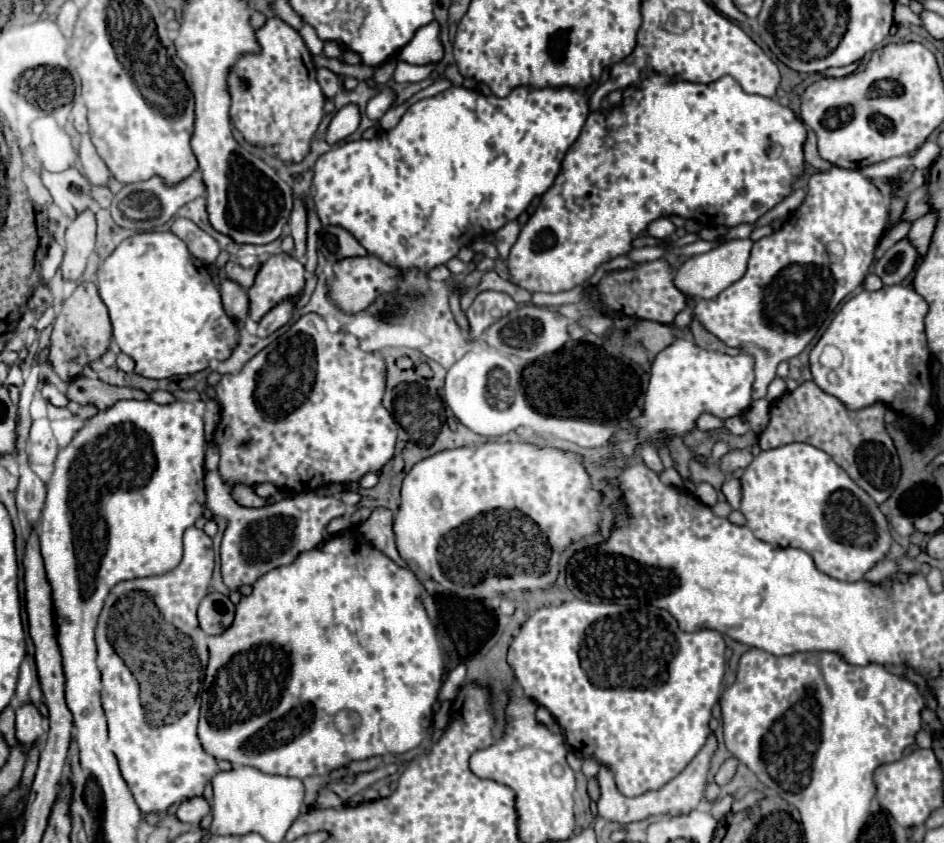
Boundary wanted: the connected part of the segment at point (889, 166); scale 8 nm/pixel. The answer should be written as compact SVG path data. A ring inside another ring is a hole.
M900 156L900 158L890 158L886 162L878 162L876 166L868 166L864 170L860 170L864 176L868 178L888 178L888 176L898 176L902 174L908 166L912 164L910 156Z

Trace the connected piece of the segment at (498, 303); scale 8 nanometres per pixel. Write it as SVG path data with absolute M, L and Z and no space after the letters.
M480 292L468 308L470 334L480 336L488 326L516 310L516 302L504 292Z

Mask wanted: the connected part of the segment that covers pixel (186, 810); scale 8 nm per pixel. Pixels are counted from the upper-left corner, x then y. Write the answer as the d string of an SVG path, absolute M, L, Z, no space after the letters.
M194 796L190 800L184 800L180 804L180 808L176 810L178 818L182 822L192 822L192 824L198 824L204 816L210 814L210 802L204 798L204 796Z

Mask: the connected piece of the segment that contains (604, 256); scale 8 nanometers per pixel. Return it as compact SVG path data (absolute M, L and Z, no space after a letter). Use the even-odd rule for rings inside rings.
M648 74L648 78L642 82L640 88L624 90L624 100L618 108L614 108L610 112L592 112L588 116L578 140L570 146L566 158L562 162L560 174L556 176L554 184L544 192L540 206L530 216L530 220L522 228L516 244L510 250L510 256L506 260L508 272L510 272L510 282L518 284L520 288L526 288L528 292L558 294L558 292L572 290L574 286L580 286L586 280L590 280L602 262L630 252L632 240L640 232L646 230L648 222L662 218L662 216L678 214L682 218L698 218L706 226L736 226L736 224L744 224L744 222L756 222L760 216L764 216L768 210L772 210L776 204L780 204L792 192L792 180L796 176L800 176L802 168L804 168L804 152L802 152L804 140L806 140L806 128L802 126L802 122L794 116L794 112L790 108L780 106L774 98L744 92L742 86L732 76L724 76L712 84L694 84L694 82L668 78L664 74Z

